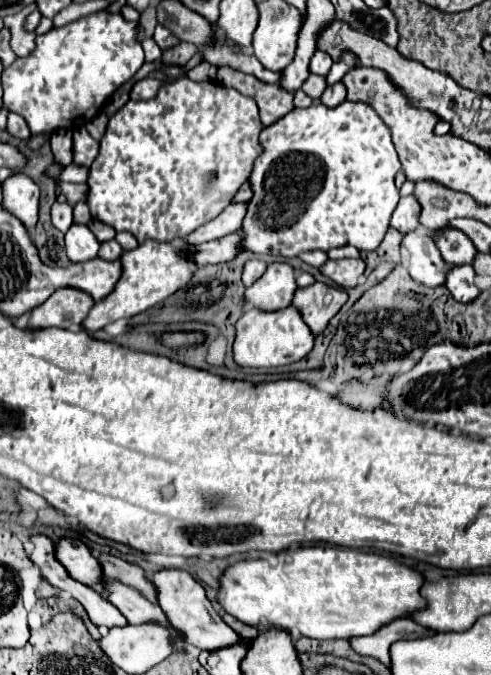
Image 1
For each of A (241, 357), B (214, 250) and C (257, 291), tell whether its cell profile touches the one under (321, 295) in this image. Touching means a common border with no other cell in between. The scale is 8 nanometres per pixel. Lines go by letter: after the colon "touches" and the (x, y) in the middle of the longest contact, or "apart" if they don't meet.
A: touches (304, 321)
B: apart
C: touches (293, 296)

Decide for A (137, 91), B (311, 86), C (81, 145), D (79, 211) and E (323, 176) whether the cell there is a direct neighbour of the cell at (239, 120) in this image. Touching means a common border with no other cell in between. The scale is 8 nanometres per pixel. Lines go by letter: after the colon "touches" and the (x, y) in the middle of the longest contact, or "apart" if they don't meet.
A: touches (149, 98)
B: apart
C: touches (97, 155)
D: touches (88, 209)
E: touches (257, 155)

